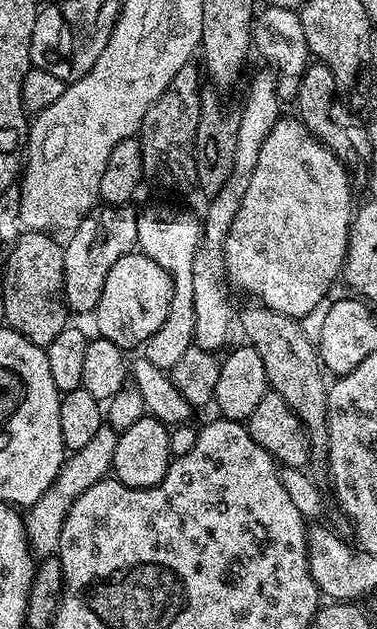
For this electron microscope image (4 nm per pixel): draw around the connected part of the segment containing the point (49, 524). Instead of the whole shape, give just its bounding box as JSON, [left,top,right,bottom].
[25,424,119,560]

